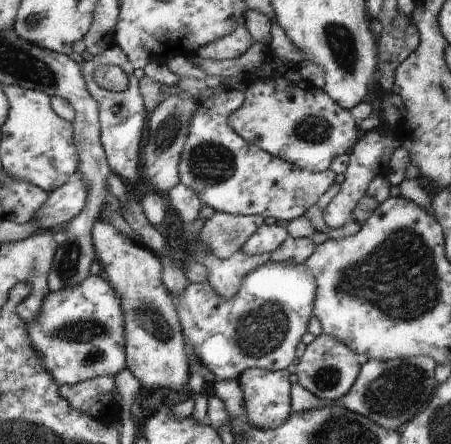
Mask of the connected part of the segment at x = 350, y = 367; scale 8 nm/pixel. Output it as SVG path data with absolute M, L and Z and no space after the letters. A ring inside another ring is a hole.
M322 333L311 344L307 345L305 354L297 364L298 385L323 402L339 402L353 387L362 365L361 358L353 354L341 340Z

